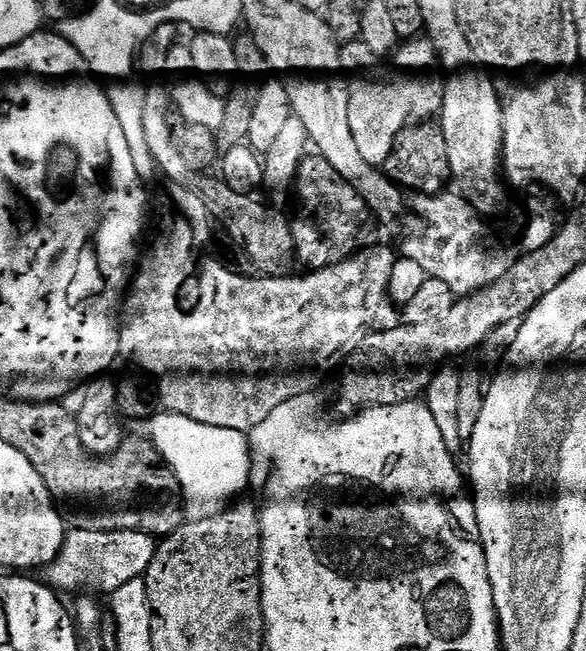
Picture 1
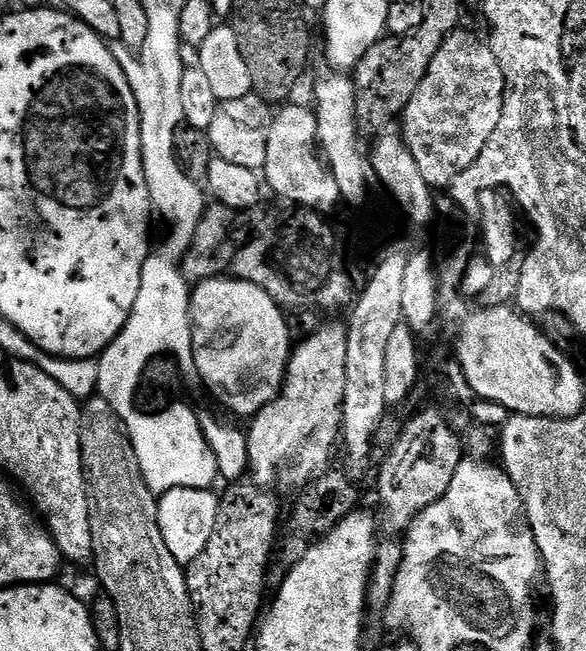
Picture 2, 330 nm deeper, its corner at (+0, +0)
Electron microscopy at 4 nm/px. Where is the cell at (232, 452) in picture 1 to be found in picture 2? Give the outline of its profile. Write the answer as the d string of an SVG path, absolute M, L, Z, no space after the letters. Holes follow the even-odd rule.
M159 212L159 219L169 229L168 240L156 247L149 253L143 264L142 276L152 276L152 284L148 280L139 283L138 296L135 298L134 310L127 319L114 342L102 352L97 359L99 366L97 393L106 398L110 406L114 407L119 418L127 426L128 436L134 446L135 457L138 458L139 468L142 470L143 478L146 480L147 488L157 496L164 495L170 489L211 489L218 474L233 484L243 479L242 474L247 473L248 467L248 439L247 435L232 426L220 422L212 413L204 410L198 418L195 412L188 406L174 402L159 412L147 412L141 410L136 402L135 396L137 386L141 382L142 370L154 359L168 355L172 357L180 367L180 376L185 389L198 389L203 385L203 380L198 374L198 366L194 362L193 354L193 332L191 320L190 295L191 287L189 281L183 276L181 260L185 250L189 248L193 240L194 232L200 220L172 220L168 212Z

